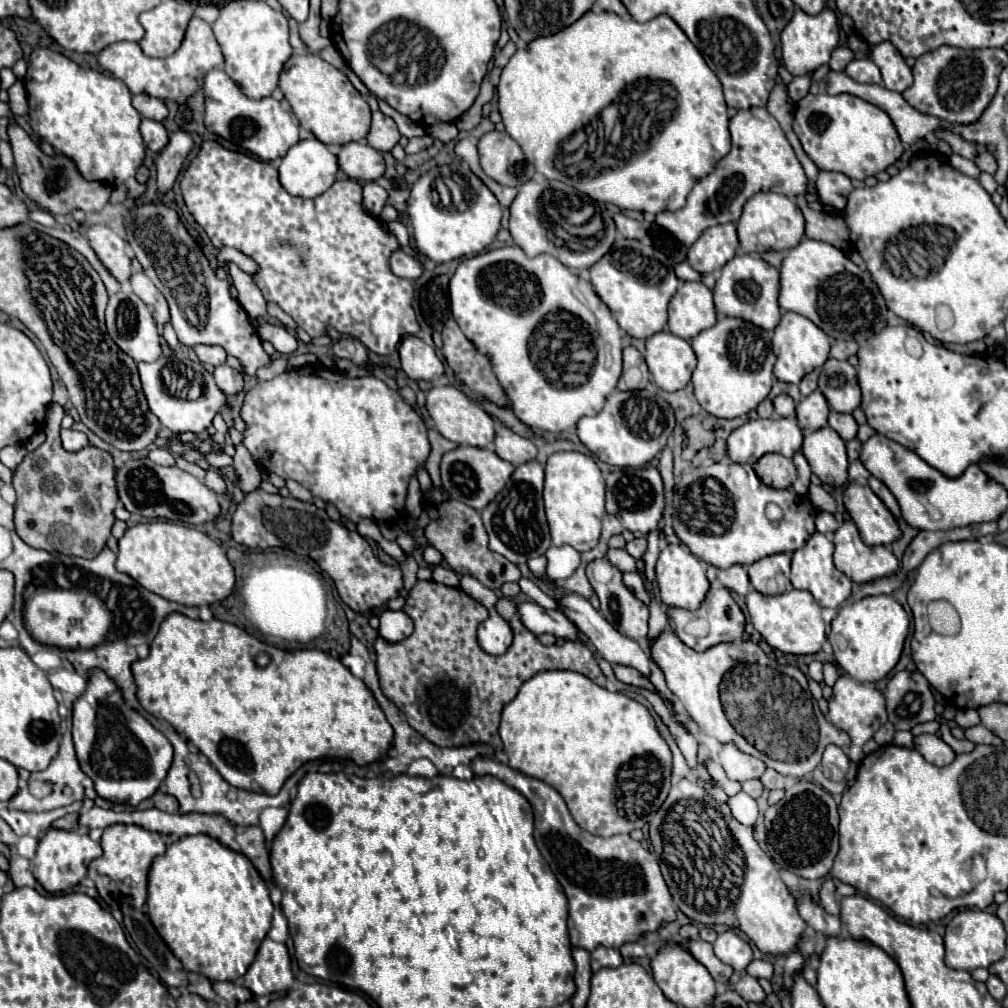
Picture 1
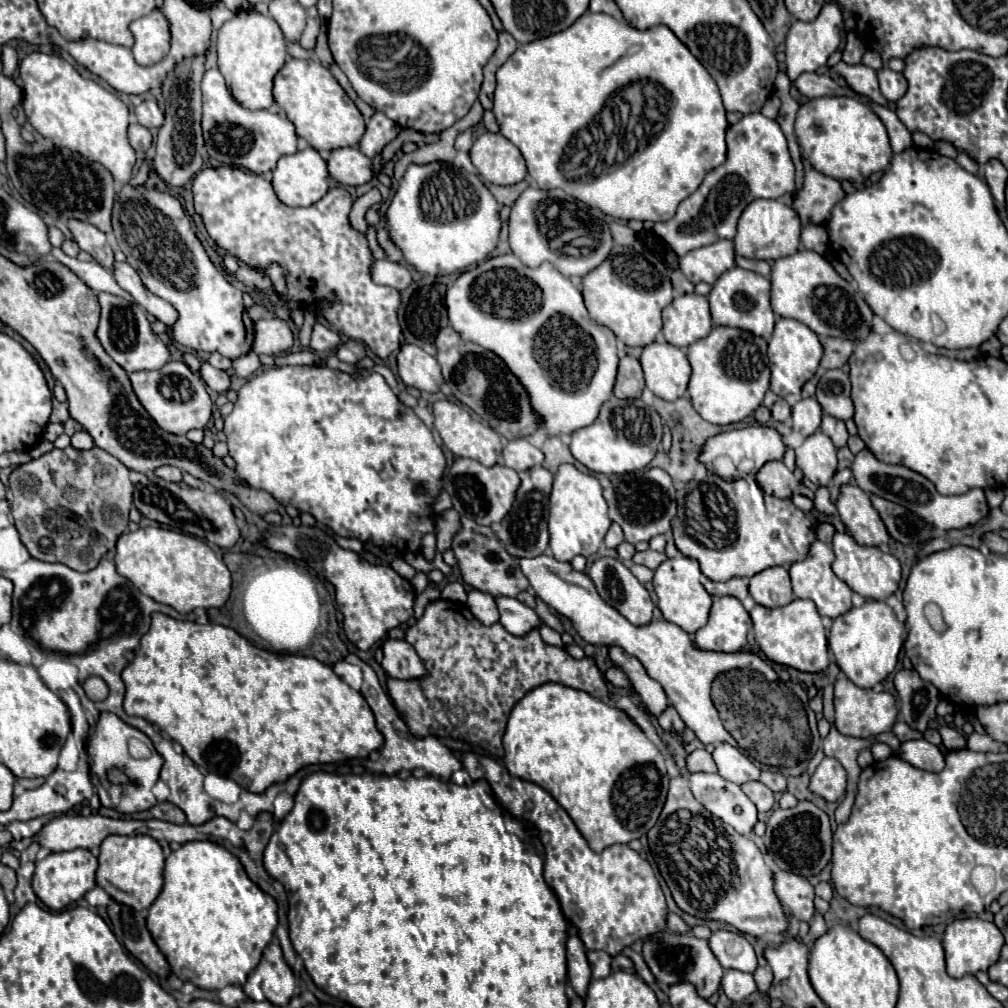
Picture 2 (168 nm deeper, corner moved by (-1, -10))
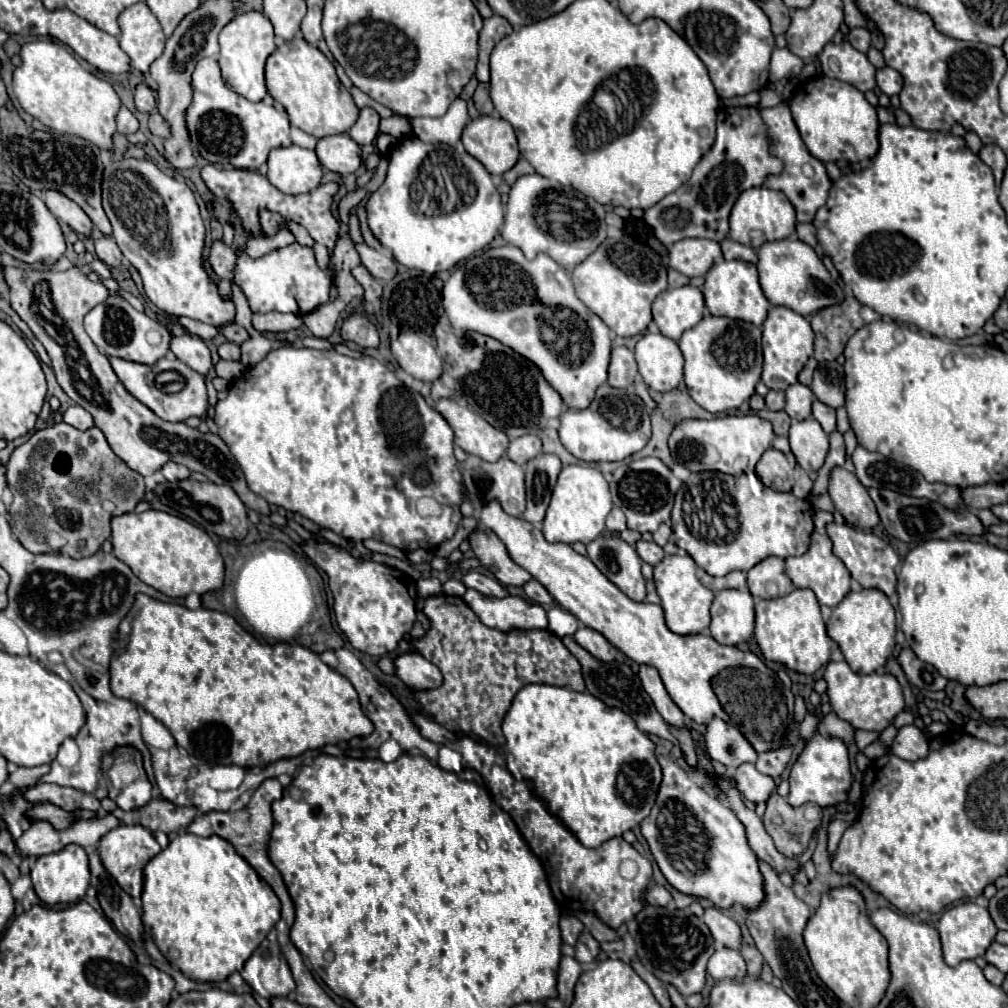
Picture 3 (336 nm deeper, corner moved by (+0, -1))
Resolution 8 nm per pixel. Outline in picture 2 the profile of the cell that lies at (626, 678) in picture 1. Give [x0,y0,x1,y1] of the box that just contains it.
[604,666,630,688]

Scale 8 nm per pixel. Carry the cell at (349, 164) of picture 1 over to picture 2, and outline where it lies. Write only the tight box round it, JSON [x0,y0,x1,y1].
[328,146,372,186]

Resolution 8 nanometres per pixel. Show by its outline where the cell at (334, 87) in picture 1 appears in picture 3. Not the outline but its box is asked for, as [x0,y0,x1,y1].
[265,35,359,139]

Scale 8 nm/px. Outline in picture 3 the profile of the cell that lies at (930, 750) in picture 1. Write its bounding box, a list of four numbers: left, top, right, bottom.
[891,725,929,761]

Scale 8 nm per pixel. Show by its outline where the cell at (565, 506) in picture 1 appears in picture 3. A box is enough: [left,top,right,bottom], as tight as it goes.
[543,465,613,543]

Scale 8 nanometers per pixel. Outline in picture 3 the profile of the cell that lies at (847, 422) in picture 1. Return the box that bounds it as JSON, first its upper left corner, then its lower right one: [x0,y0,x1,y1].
[813,401,837,433]

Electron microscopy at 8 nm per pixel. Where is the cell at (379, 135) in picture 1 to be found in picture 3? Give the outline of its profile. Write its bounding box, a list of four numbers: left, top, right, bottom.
[349,107,381,147]

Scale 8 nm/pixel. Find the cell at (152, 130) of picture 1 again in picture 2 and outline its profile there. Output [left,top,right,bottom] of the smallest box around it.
[128,122,152,152]

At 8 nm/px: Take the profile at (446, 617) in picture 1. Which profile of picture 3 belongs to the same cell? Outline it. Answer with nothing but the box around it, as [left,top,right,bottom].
[411,595,585,747]

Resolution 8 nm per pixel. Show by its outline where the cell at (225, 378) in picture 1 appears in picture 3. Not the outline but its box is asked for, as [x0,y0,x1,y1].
[171,335,213,375]

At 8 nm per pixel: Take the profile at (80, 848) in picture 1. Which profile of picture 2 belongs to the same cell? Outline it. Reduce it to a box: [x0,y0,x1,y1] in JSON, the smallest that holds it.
[32,848,98,910]

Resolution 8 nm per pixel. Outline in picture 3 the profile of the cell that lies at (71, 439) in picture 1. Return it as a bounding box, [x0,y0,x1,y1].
[63,405,94,431]

